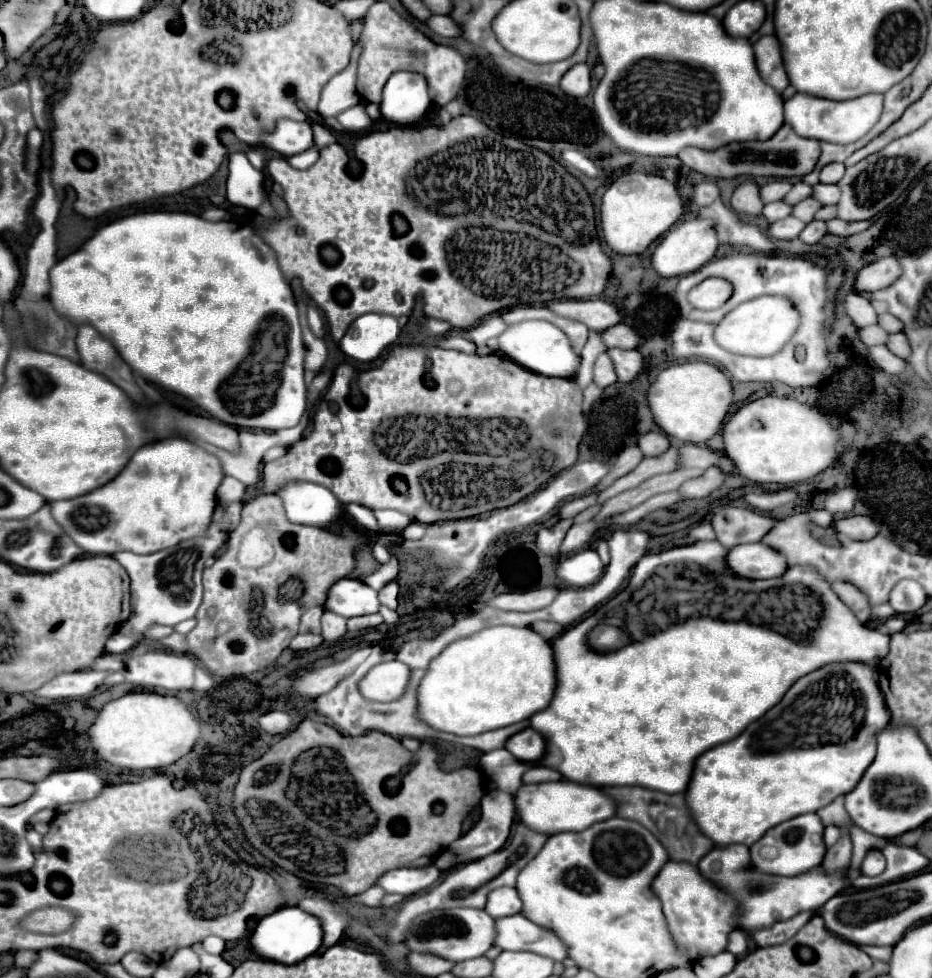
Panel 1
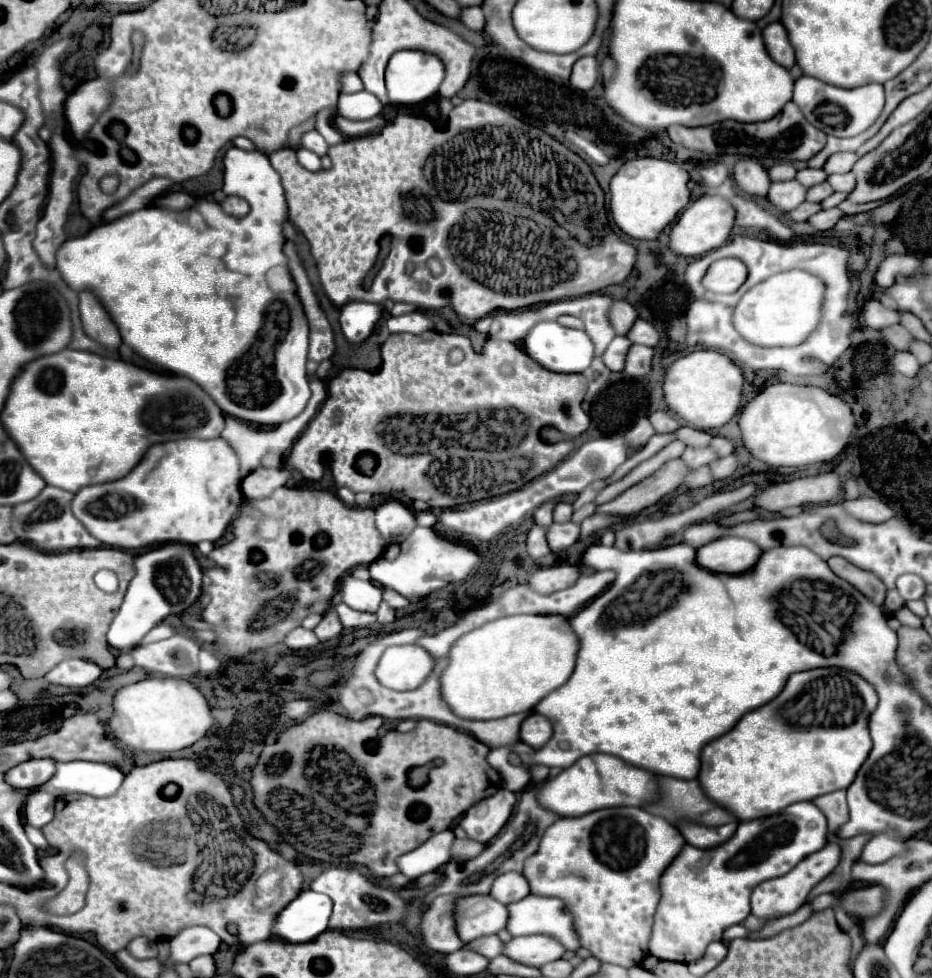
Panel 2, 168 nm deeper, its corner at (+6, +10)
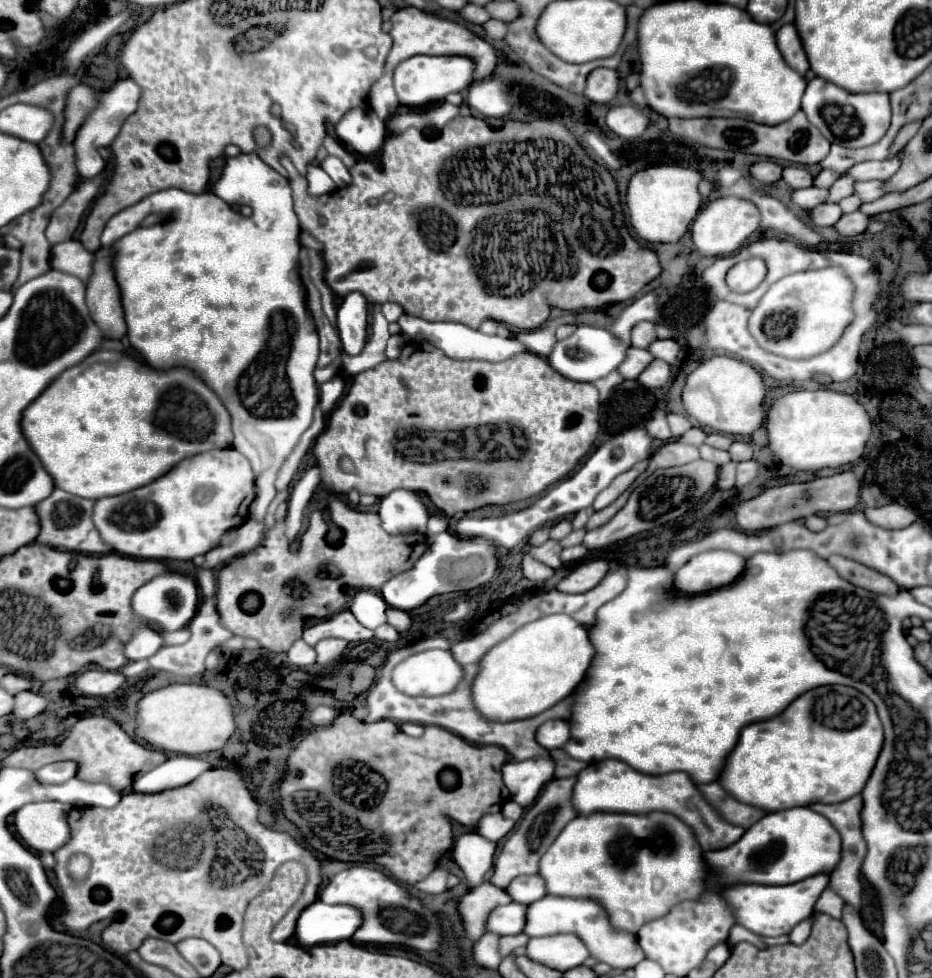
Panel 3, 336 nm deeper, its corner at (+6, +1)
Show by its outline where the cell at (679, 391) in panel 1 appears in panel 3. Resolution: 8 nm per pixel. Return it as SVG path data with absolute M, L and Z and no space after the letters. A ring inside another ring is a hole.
M711 356L701 362L685 380L681 402L685 412L703 428L719 434L745 436L763 422L765 388L761 376L745 362L727 356Z

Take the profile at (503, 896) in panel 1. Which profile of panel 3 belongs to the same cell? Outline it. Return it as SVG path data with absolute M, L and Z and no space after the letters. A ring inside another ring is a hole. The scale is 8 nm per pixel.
M537 874L519 876L507 886L507 894L513 902L523 902L525 906L529 906L531 902L537 902L545 896L545 882Z

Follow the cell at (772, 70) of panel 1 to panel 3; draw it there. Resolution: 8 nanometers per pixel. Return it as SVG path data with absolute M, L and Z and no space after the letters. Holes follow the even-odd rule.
M785 24L777 30L777 48L783 56L783 60L795 70L799 72L801 76L809 70L809 62L807 62L807 56L803 52L803 46L801 46L801 40L799 40L799 34L795 30L795 24Z

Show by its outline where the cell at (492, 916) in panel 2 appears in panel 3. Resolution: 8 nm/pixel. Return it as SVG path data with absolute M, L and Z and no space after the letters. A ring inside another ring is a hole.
M505 904L505 906L497 906L487 920L485 932L493 932L499 936L513 936L513 934L521 934L523 926L525 926L525 910L527 906L523 904Z

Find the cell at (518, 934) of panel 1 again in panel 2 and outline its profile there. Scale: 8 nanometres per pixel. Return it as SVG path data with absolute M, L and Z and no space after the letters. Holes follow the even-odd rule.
M527 895L525 899L521 899L517 903L511 903L509 913L511 913L511 917L509 917L509 923L507 923L507 931L513 937L519 937L519 935L553 935L553 937L559 937L559 941L563 941L563 945L567 945L569 951L577 951L581 947L579 937L575 933L573 915L565 907L565 903L557 897Z

